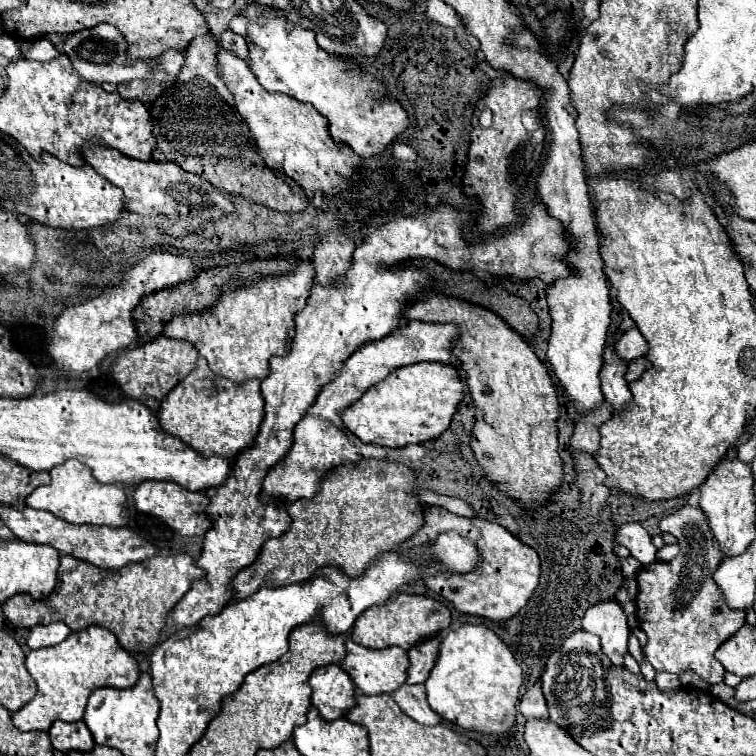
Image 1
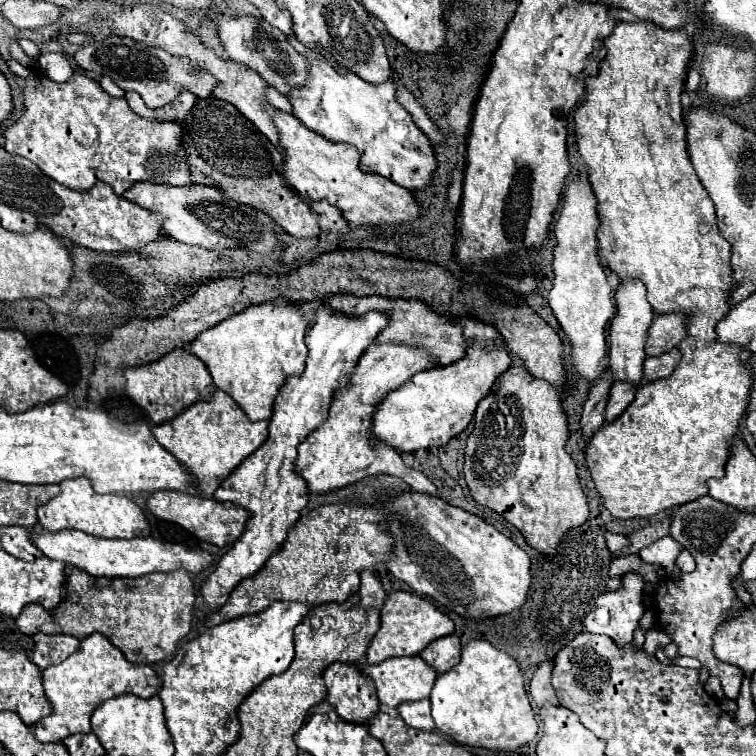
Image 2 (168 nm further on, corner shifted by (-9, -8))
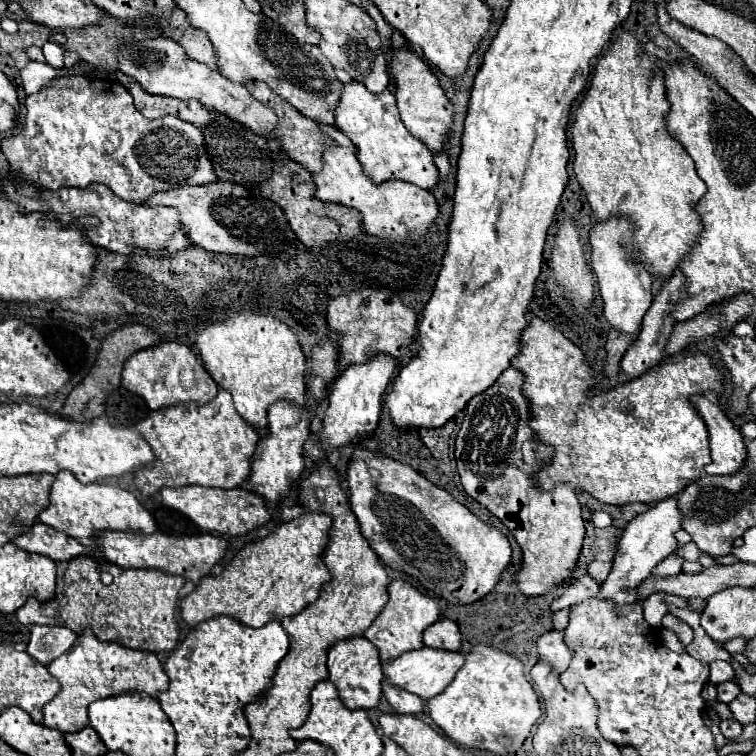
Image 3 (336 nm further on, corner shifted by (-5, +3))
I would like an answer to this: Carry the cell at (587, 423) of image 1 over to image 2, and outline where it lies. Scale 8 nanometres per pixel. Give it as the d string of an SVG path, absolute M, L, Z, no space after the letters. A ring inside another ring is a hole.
M612 383L604 421L614 421L616 417L620 417L624 413L624 409L632 403L634 393L636 393L636 387L626 387L626 383Z

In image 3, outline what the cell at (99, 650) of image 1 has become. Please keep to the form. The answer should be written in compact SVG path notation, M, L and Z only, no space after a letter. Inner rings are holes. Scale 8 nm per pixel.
M84 630L84 634L78 636L74 648L56 658L48 670L54 678L58 678L62 690L52 702L44 706L44 724L62 734L78 732L88 726L88 706L94 700L118 696L122 692L140 692L156 698L158 692L168 688L168 676L156 654L130 650L112 642L100 642L92 630Z

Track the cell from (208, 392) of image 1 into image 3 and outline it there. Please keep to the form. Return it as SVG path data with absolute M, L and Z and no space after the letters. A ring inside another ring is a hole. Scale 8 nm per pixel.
M220 390L218 396L204 406L184 404L154 410L136 424L136 430L150 444L156 456L154 464L134 472L136 488L148 496L158 494L162 486L242 486L250 476L250 460L260 438L258 432L234 410L232 396L226 390Z

